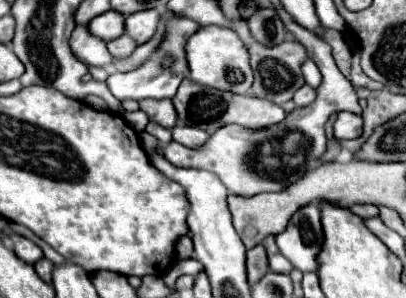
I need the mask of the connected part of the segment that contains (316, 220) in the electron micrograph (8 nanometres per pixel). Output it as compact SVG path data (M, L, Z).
M310 202L294 212L286 230L276 236L280 252L302 272L316 272L316 256L322 248L320 206Z

